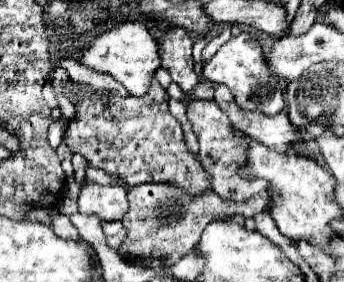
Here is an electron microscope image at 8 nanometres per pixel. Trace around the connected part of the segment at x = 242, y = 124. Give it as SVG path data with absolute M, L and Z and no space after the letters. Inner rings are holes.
M214 84L214 88L216 88L214 100L230 116L232 124L238 130L246 132L248 136L262 142L264 146L268 146L276 152L284 152L284 150L292 148L294 144L304 142L304 138L298 134L298 128L294 128L290 124L288 112L280 112L274 116L260 114L260 112L248 112L248 110L242 110L236 106L236 102L234 102L234 98L226 86Z

